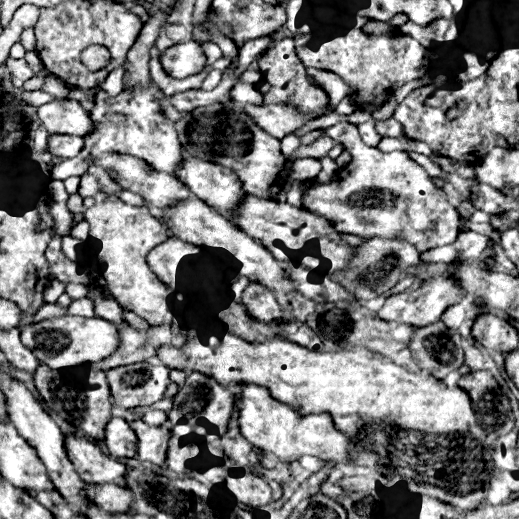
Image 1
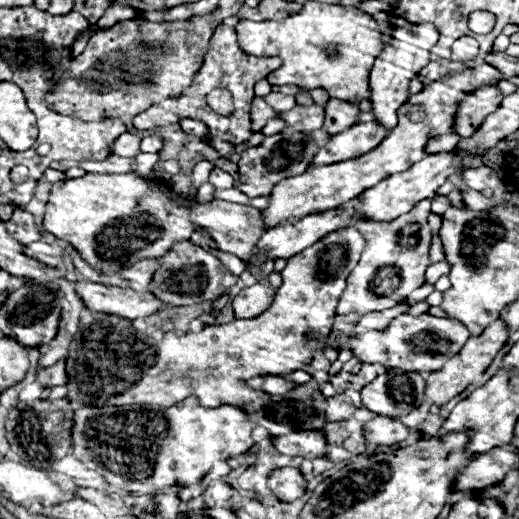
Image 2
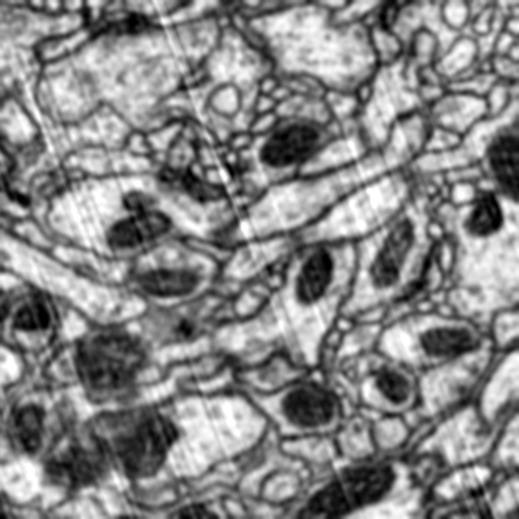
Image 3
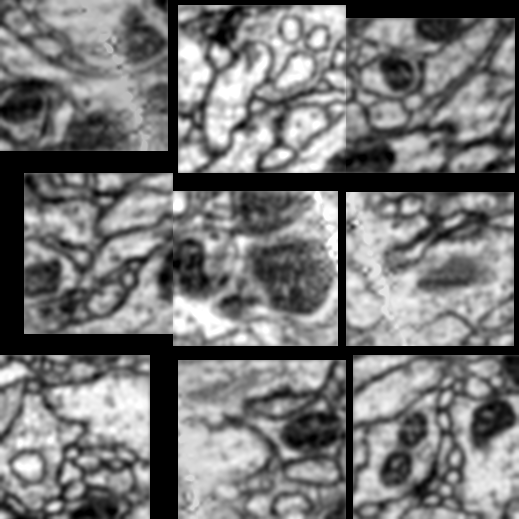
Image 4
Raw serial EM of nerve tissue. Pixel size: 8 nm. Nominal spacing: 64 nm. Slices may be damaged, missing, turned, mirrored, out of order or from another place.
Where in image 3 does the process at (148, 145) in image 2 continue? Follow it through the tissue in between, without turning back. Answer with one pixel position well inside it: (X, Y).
(159, 141)

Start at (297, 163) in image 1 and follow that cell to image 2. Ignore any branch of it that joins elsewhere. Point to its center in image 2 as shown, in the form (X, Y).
(219, 179)

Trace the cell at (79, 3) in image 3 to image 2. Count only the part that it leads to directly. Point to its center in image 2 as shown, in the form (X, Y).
(60, 4)

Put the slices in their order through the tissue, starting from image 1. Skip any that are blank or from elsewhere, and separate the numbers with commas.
1, 3, 4, 2

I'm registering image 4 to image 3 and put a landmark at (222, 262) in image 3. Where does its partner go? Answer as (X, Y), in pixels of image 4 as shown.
(76, 261)

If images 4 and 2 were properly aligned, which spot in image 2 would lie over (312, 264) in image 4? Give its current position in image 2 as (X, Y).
(148, 432)

